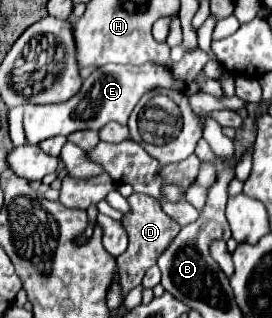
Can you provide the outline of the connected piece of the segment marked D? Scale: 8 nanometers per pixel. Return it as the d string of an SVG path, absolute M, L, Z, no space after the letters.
M132 193L126 201L130 205L130 211L124 213L122 225L128 231L130 243L128 243L128 249L116 259L118 269L120 269L120 287L122 287L124 293L128 293L136 285L140 285L144 273L152 265L156 265L156 259L160 257L160 253L164 253L164 249L174 241L176 233L180 231L180 225L172 223L172 219L160 209L160 205L152 197L140 195L140 193Z

